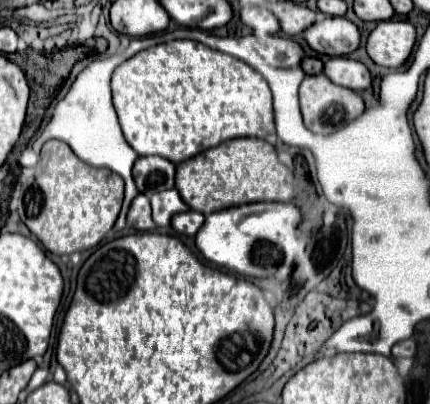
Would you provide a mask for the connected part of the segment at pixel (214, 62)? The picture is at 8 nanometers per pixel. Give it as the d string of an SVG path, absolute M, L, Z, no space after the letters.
M170 41L154 45L124 61L112 75L112 97L122 133L138 155L160 155L172 163L182 163L236 137L258 137L272 145L278 141L272 117L272 93L264 77L244 61L214 51L198 41Z

